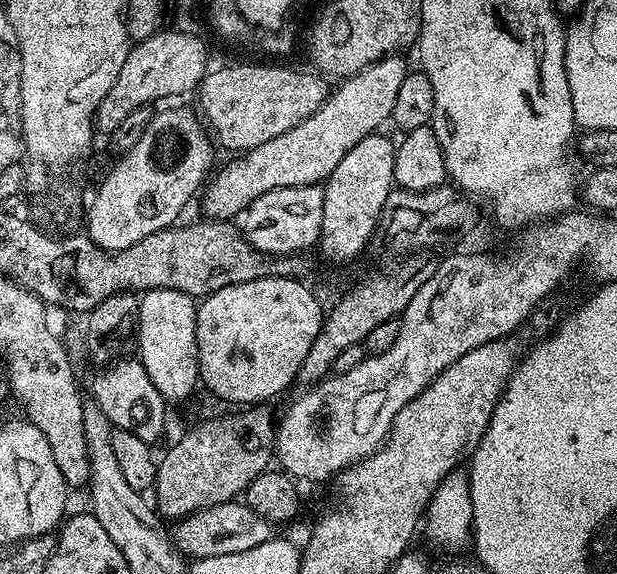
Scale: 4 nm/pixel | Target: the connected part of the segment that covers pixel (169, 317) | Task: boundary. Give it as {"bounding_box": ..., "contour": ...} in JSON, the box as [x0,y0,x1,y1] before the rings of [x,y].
{"bounding_box":[135,290,200,403],"contour":[[[146,290],[139,295],[140,319],[136,325],[135,345],[140,345],[138,359],[150,376],[151,383],[169,403],[180,402],[192,394],[200,382],[200,361],[196,339],[196,307],[192,295],[177,290]]]}

